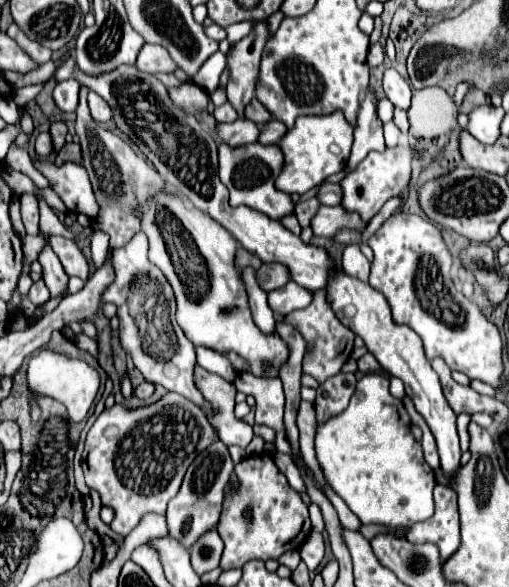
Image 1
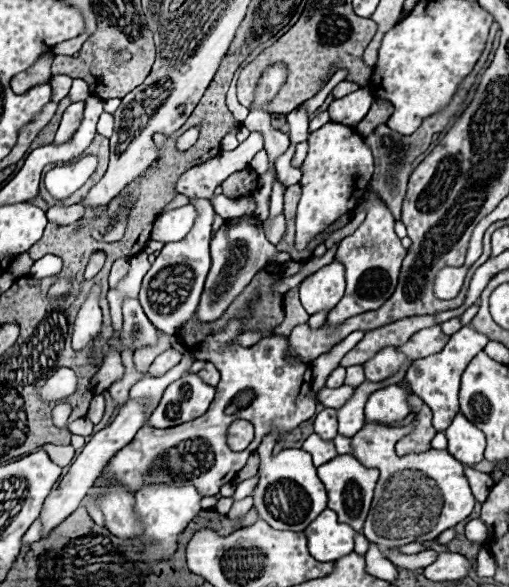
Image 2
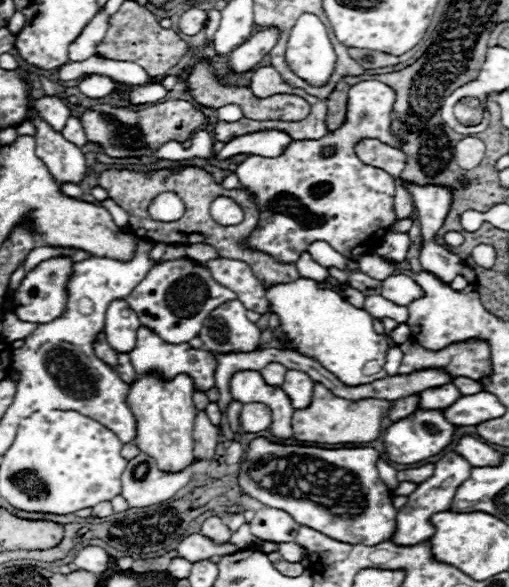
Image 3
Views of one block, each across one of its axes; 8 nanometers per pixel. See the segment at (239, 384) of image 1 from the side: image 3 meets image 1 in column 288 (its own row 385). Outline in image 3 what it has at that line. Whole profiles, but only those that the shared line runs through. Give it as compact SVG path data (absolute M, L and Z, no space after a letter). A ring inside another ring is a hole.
M444 384L440 388L428 388L420 394L420 408L446 408L460 398L460 390L454 384Z

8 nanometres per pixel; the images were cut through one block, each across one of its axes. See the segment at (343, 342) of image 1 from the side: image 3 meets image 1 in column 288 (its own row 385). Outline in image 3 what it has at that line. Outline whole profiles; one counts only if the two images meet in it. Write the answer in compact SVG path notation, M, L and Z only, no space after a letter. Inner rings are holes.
M314 382L314 392L308 408L294 410L292 414L292 432L298 442L306 444L338 444L338 442L358 442L366 444L380 436L382 420L390 408L388 400L364 398L364 400L346 400L334 396L324 384Z

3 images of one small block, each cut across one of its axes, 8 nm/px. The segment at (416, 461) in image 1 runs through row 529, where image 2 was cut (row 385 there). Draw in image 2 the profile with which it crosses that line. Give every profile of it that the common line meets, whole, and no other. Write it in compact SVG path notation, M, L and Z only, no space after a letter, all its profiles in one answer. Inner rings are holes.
M394 384L372 392L364 408L366 422L378 422L390 426L394 422L404 420L412 412L412 406L408 402L410 394L412 390L406 384Z

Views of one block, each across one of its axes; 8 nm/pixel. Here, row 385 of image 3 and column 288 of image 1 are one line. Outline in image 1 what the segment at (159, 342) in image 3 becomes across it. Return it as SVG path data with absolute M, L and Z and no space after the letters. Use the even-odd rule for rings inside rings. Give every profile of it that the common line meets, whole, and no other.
M254 142L246 146L236 146L236 148L228 144L220 144L218 154L220 154L218 174L220 174L220 180L224 180L226 188L230 190L232 206L240 206L240 204L250 206L272 220L280 220L286 214L294 212L292 198L274 186L276 176L280 176L280 168L284 168L284 154L280 152L278 144L264 146L260 142Z

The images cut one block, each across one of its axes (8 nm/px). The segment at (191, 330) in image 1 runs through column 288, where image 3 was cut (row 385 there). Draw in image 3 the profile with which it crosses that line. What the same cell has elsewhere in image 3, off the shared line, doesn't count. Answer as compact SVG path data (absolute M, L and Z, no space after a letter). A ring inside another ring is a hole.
M308 278L288 284L274 284L266 292L272 312L280 316L280 328L284 328L292 340L288 348L296 348L298 352L320 360L324 368L348 386L367 384L388 376L384 370L388 336L374 332L372 316L368 312L348 304L336 290L318 288L318 282ZM348 356L352 356L352 360L348 360Z

